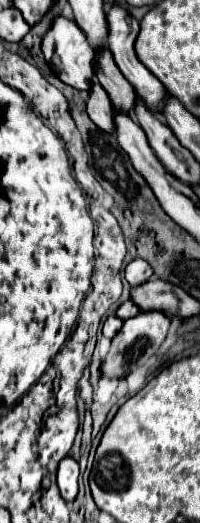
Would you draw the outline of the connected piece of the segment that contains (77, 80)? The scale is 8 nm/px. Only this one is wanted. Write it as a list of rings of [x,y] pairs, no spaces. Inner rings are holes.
[[[59,17],[55,19],[53,27],[47,31],[47,35],[43,37],[43,55],[45,55],[45,61],[49,63],[49,67],[55,71],[55,75],[79,89],[79,91],[91,91],[91,83],[93,83],[93,77],[95,77],[95,49],[87,43],[87,37],[83,35],[83,31],[69,19],[65,17]]]

